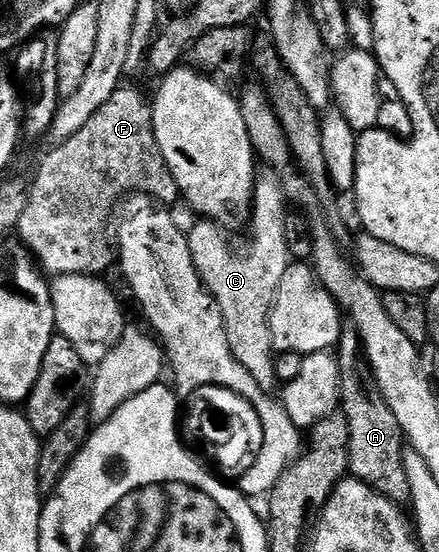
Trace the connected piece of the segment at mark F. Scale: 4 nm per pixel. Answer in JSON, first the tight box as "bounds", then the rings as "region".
{"bounds":[18,89,181,278],"region":[[[117,89],[106,103],[102,103],[102,107],[98,107],[98,111],[94,111],[92,118],[86,122],[86,127],[82,127],[82,131],[78,131],[78,135],[59,142],[52,148],[56,149],[45,155],[36,178],[31,178],[26,211],[22,211],[18,234],[20,233],[19,240],[36,264],[53,278],[75,273],[104,275],[111,265],[113,268],[117,264],[118,253],[110,244],[108,220],[129,195],[153,198],[164,207],[172,207],[168,205],[181,200],[178,183],[162,155],[154,133],[149,98],[144,98],[136,89]]]}

